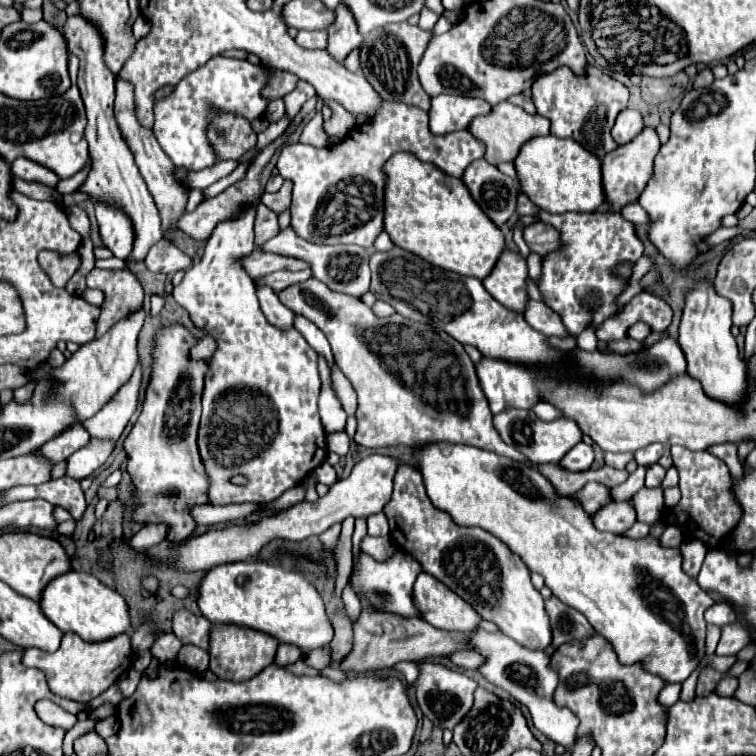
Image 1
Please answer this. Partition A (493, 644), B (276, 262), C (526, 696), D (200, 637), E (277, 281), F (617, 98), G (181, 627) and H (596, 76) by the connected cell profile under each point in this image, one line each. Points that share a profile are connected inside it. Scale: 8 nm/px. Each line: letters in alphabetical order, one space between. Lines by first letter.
A C
B
D G
E
F H

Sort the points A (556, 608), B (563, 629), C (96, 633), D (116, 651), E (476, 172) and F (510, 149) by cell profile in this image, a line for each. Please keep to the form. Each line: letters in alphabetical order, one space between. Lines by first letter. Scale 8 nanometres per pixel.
A B
C
D
E
F

